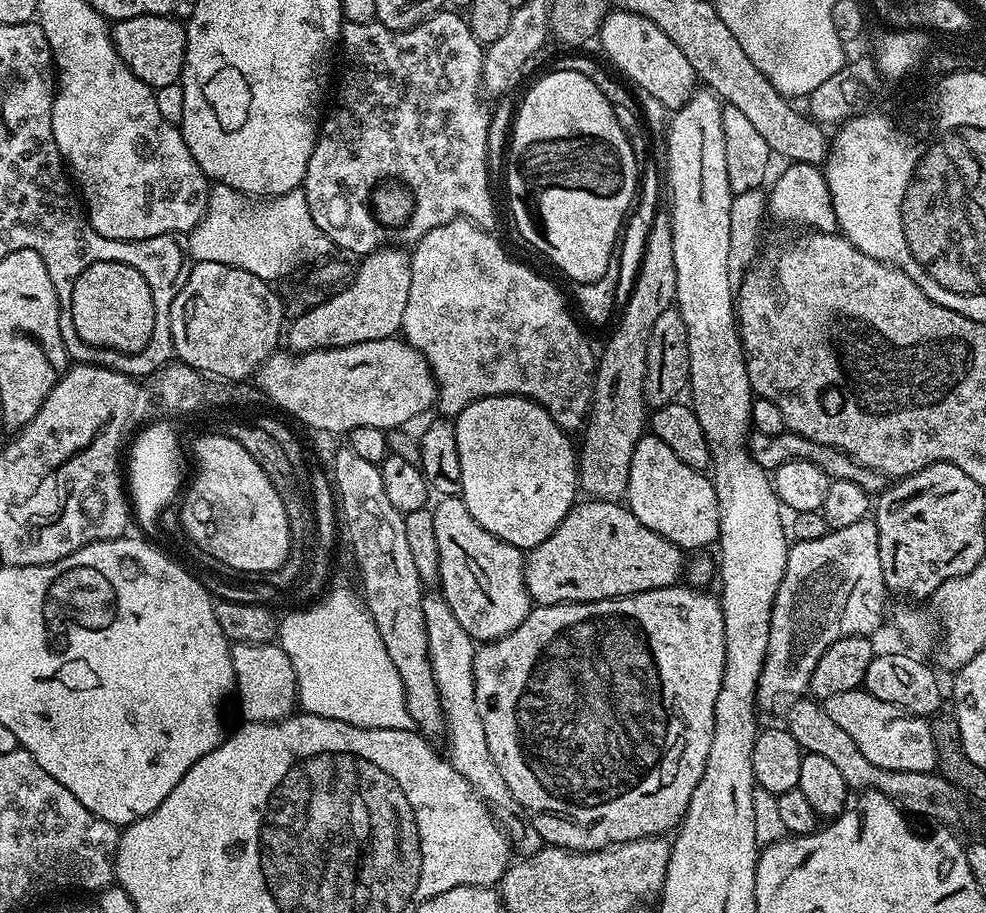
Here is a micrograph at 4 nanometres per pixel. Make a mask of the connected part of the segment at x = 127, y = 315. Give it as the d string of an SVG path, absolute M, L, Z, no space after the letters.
M94 262L94 266L86 266L82 274L78 274L78 282L74 282L74 294L70 294L74 334L82 338L83 343L90 346L104 344L104 340L140 340L140 324L158 324L157 315L146 310L145 284L134 266L126 266L126 262Z

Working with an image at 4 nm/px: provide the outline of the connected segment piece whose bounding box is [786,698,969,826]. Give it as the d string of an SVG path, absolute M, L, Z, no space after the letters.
M796 698L791 704L792 709L789 710L786 721L788 733L799 742L805 753L822 754L822 758L828 759L842 773L846 786L853 793L859 794L869 790L881 792L896 801L905 813L929 816L932 820L941 820L944 823L941 825L944 826L958 823L967 814L969 801L945 776L936 772L882 770L874 766L874 762L870 762L870 758L866 758L866 754L862 754L858 746L854 746L854 738L850 738L850 734L846 734L842 726L835 724L830 714L826 714L823 703L812 698Z

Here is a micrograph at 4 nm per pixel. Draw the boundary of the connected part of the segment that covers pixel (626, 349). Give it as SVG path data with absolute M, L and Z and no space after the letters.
M660 210L650 226L632 293L619 313L620 325L613 330L604 353L601 351L598 356L596 380L592 383L592 410L582 429L584 448L582 444L582 451L578 456L579 491L585 497L620 502L628 495L630 458L634 454L636 443L646 435L646 425L650 420L650 408L644 399L650 334L662 310L673 307L675 302L672 218L667 211Z

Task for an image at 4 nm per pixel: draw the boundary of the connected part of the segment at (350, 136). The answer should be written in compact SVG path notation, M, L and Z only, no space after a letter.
M441 10L426 18L426 22L401 32L375 22L347 22L340 29L339 47L342 52L344 48L344 73L340 76L336 105L329 116L327 113L323 117L320 135L316 137L314 154L310 154L310 166L306 166L302 185L314 226L327 234L337 249L344 251L341 253L356 258L369 256L371 252L389 246L415 246L423 236L430 234L430 230L457 218L473 220L485 230L495 229L496 208L492 205L492 192L488 189L488 108L480 101L485 49L474 38L467 19L459 11Z

